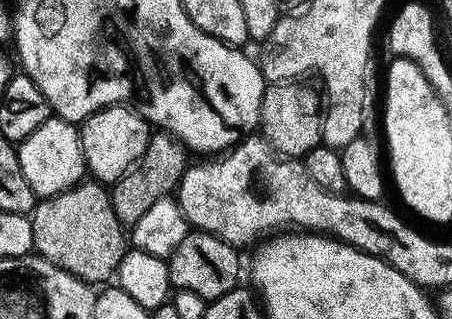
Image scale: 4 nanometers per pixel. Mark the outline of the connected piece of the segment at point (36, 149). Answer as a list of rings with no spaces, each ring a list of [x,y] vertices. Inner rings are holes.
[[[53,116],[30,140],[19,143],[20,163],[26,180],[34,188],[37,199],[53,198],[70,188],[79,186],[89,177],[80,131],[75,125]]]

